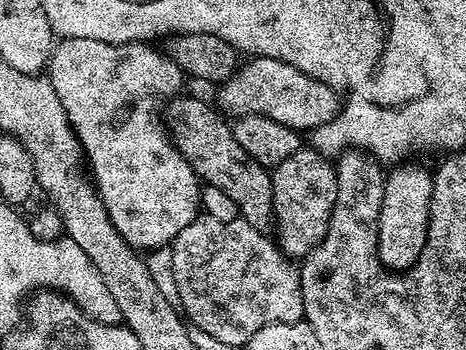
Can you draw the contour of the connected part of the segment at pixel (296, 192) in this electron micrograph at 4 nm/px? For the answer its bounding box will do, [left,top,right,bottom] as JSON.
[270,146,337,258]

